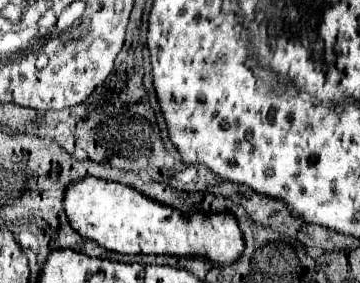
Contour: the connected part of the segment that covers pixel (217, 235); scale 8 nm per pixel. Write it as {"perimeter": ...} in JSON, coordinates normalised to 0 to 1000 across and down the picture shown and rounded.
{"perimeter":[[[242,618],[181,661],[175,739],[192,795],[236,845],[275,859],[281,873],[353,901],[542,901],[564,894],[592,929],[625,943],[675,894],[675,830],[647,760],[558,760],[508,767],[492,739],[447,724],[392,675],[325,640],[292,640]]]}

